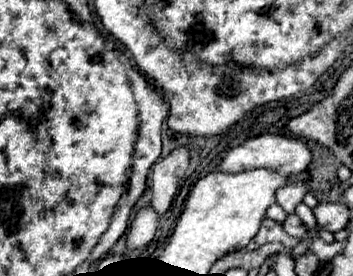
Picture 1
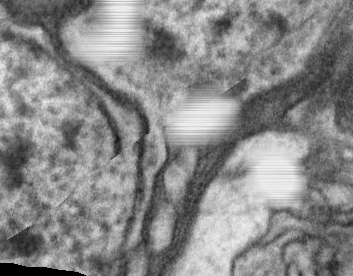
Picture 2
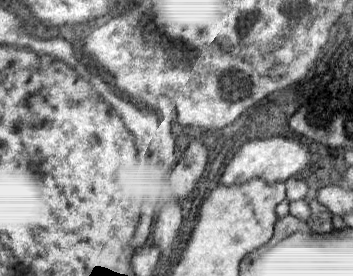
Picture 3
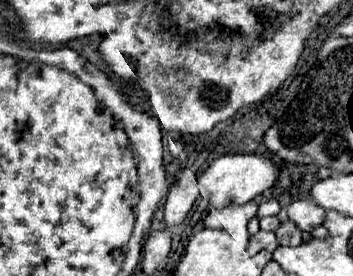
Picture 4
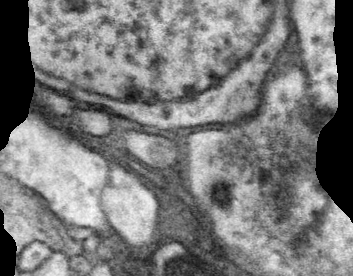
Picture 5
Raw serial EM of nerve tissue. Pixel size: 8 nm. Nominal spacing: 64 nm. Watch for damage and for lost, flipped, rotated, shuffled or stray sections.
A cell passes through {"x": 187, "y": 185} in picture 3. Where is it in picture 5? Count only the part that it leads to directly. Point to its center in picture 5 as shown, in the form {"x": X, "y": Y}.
{"x": 154, "y": 152}

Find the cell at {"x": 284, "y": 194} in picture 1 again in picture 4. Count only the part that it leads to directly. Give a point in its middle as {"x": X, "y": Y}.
{"x": 269, "y": 209}

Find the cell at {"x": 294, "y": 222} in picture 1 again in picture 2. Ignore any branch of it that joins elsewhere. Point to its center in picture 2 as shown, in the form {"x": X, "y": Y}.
{"x": 299, "y": 208}

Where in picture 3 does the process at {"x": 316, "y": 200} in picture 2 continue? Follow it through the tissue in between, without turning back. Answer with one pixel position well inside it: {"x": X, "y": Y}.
{"x": 321, "y": 221}

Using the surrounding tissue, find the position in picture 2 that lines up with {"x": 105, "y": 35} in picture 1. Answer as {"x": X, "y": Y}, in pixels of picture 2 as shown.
{"x": 73, "y": 66}

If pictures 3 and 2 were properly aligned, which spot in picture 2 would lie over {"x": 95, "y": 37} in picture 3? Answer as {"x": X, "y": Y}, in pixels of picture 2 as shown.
{"x": 75, "y": 25}

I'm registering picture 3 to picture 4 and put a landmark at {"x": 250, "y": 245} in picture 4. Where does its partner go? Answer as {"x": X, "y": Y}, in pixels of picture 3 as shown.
{"x": 276, "y": 232}

